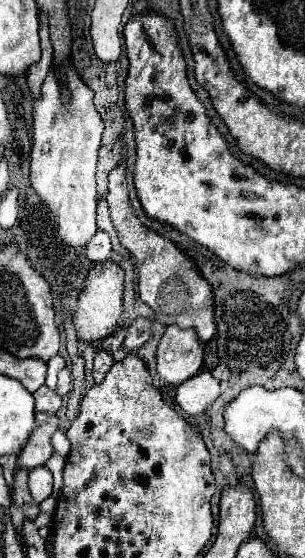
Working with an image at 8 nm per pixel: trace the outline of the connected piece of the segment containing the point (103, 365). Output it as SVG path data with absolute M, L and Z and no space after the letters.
M98 351L96 353L96 357L94 357L94 369L92 369L92 375L94 375L96 383L104 381L104 375L112 367L112 363L114 363L114 359L110 355L106 355L106 351Z

